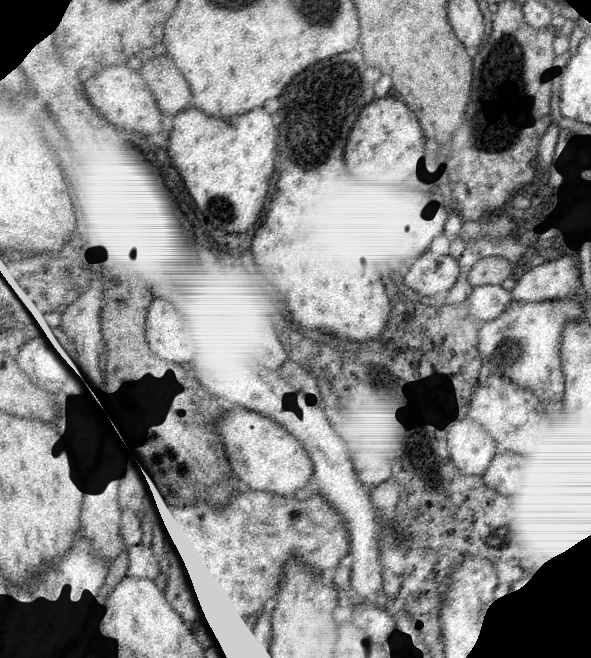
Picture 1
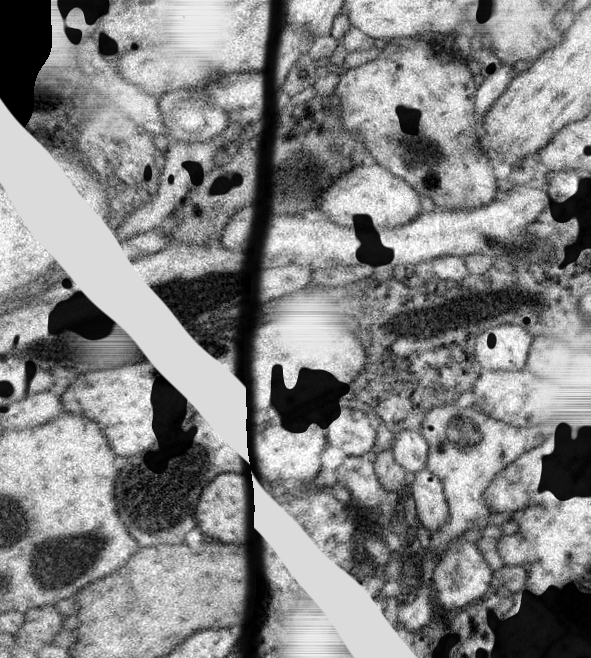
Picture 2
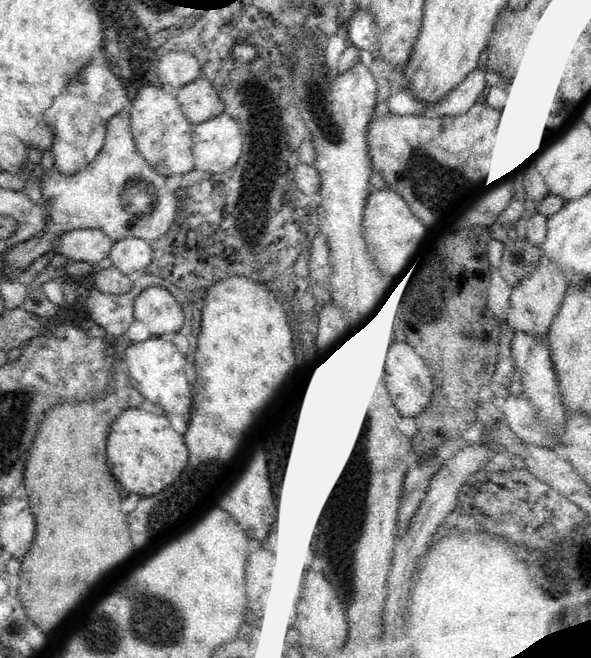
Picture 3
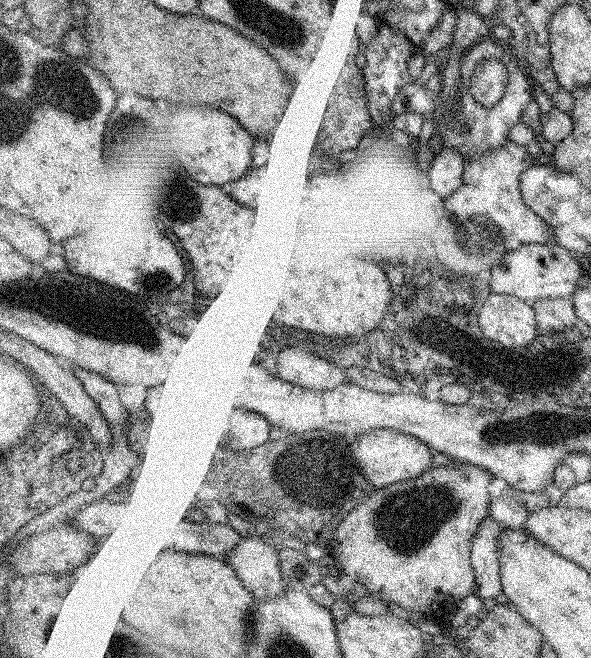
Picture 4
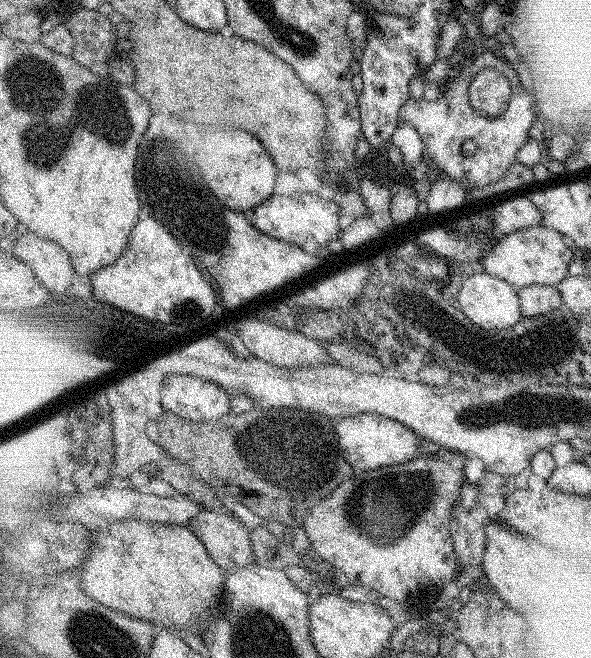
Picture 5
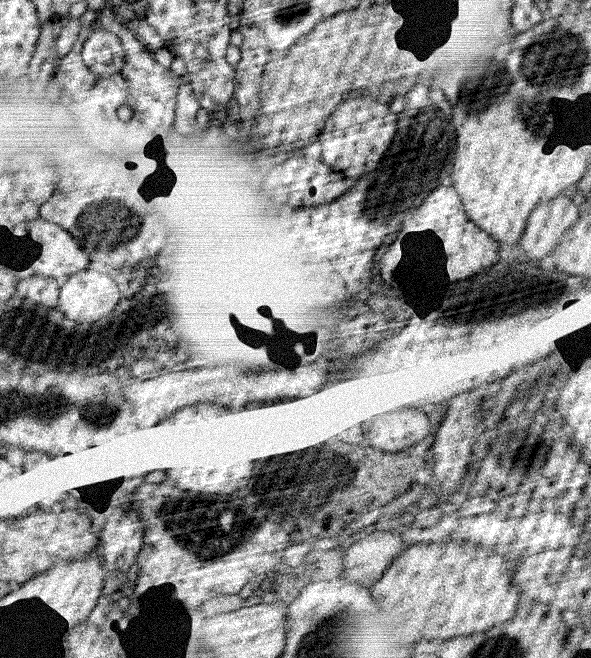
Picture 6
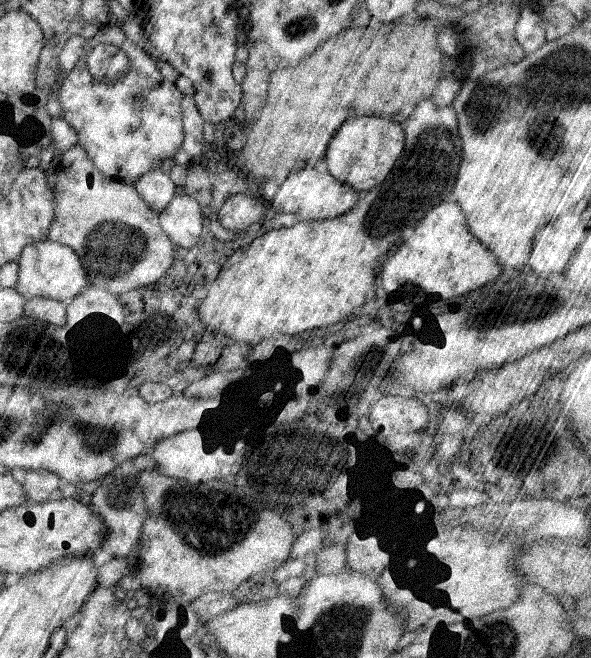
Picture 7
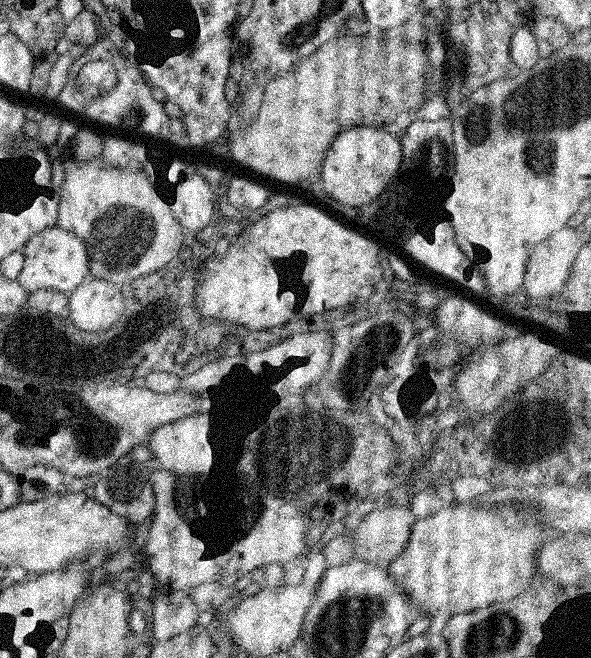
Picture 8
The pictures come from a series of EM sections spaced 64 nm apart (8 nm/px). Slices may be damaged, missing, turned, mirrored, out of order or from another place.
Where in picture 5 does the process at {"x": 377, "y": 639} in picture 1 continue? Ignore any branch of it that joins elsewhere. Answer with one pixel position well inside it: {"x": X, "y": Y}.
{"x": 578, "y": 479}

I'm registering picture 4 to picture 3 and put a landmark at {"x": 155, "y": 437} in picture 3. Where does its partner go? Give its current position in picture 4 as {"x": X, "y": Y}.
{"x": 224, "y": 160}

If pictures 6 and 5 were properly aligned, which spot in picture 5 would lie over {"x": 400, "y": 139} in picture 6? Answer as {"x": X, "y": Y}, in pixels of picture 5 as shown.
{"x": 191, "y": 169}

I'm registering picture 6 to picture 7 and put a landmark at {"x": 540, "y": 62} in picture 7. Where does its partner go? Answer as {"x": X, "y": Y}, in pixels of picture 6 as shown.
{"x": 534, "y": 44}

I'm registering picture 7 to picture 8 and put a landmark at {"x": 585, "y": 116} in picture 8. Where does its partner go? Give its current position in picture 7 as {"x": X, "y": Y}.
{"x": 590, "y": 103}

